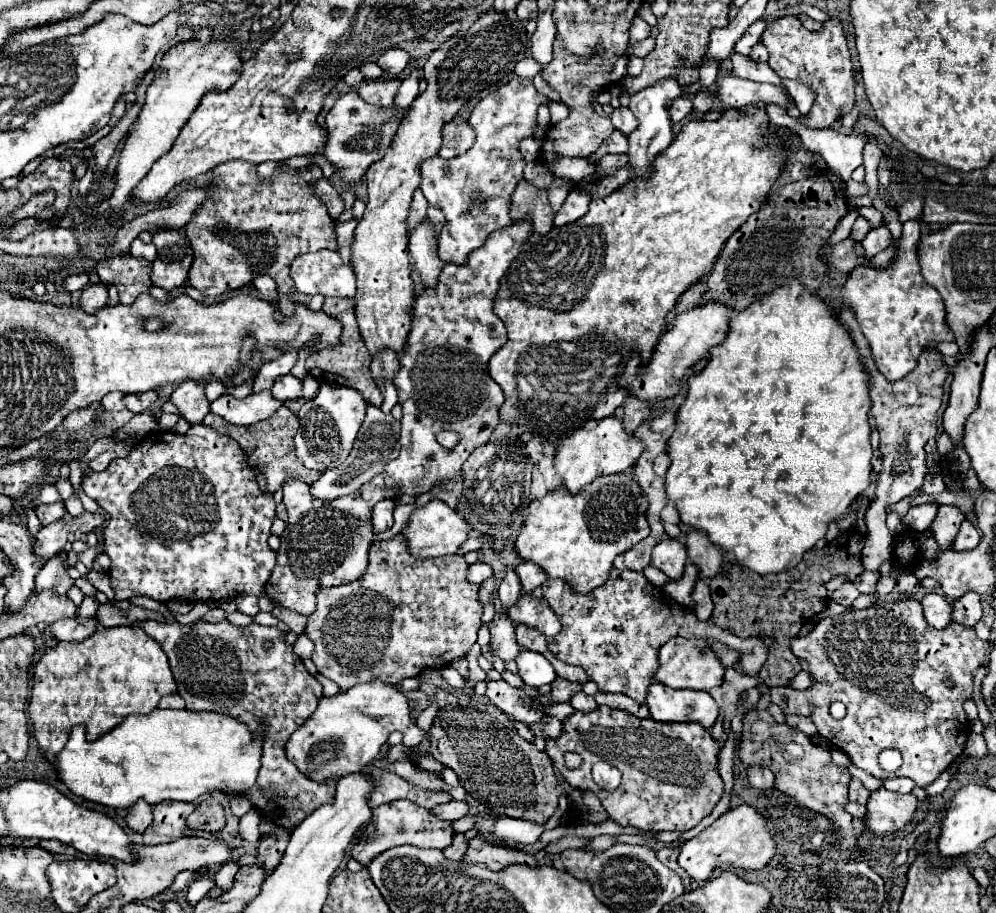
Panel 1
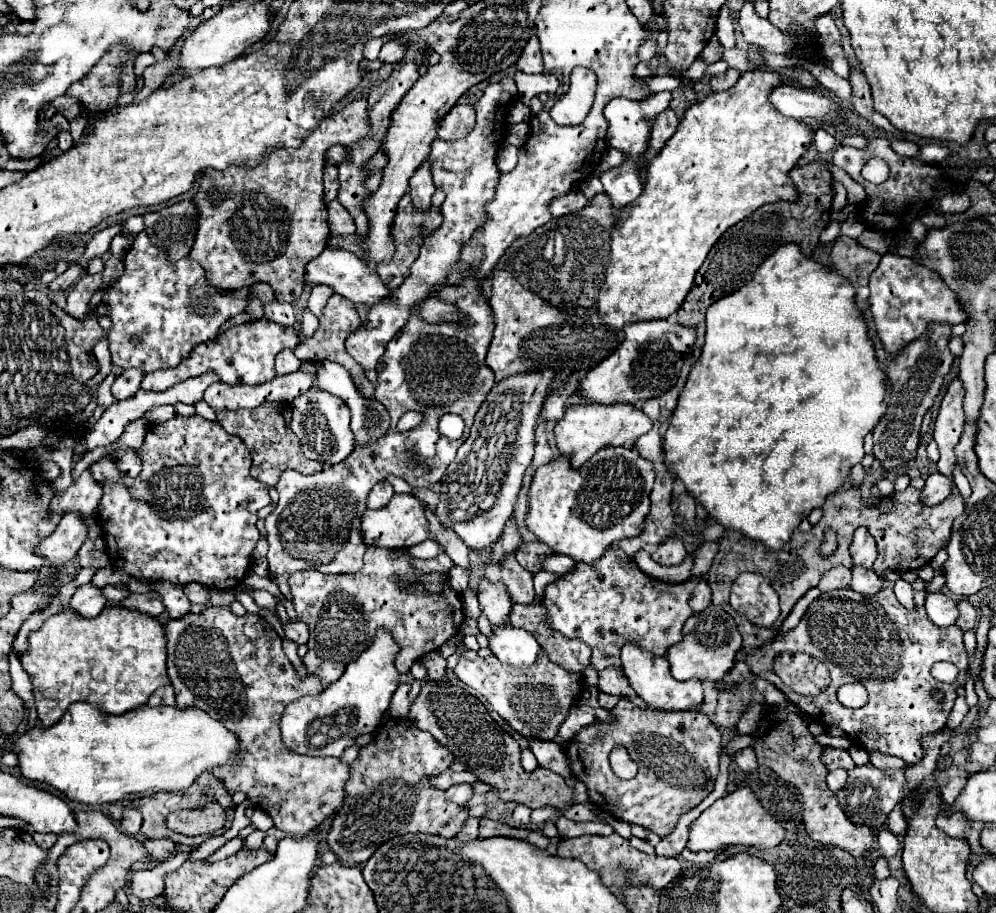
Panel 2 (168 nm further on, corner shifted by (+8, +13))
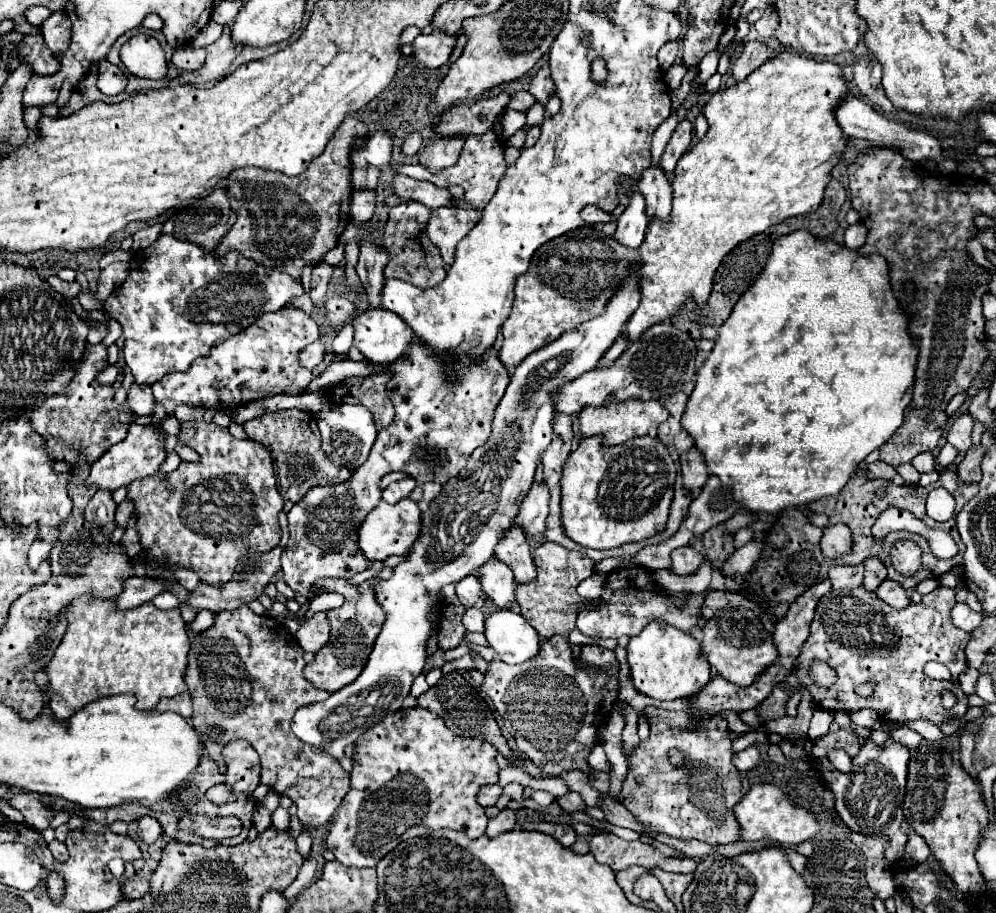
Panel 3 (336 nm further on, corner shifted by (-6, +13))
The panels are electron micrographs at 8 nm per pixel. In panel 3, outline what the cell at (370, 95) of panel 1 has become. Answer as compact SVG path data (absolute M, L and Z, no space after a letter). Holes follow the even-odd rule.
M352 114L346 116L322 156L314 158L302 176L286 176L256 166L234 170L226 180L226 188L228 192L242 192L240 198L230 196L238 220L226 234L226 240L218 244L216 252L226 254L226 250L240 250L258 264L300 280L304 266L320 260L330 248L334 248L350 222L350 148L366 134L366 124Z

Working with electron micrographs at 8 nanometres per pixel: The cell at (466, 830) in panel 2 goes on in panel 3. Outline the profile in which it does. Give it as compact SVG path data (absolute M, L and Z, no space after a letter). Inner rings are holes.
M502 810L496 818L492 818L490 822L488 822L488 828L486 828L486 834L488 836L498 836L498 834L502 834L502 832L508 832L508 830L512 830L514 826L516 826L516 822L518 822L518 816L512 812L512 810Z

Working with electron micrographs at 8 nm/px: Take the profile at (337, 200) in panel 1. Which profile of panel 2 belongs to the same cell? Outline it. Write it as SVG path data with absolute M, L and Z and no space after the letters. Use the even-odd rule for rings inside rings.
M328 166L324 170L324 200L326 200L326 204L338 196L338 188L340 188L338 170L334 166Z

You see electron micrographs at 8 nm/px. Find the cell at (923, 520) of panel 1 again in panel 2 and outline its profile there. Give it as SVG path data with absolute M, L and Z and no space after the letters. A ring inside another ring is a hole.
M940 472L930 474L926 480L926 486L920 490L920 500L924 506L936 506L950 496L950 488L952 488L952 482L946 476L942 476Z

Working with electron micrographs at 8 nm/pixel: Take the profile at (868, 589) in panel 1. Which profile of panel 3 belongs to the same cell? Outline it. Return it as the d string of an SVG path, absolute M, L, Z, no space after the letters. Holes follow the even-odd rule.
M892 580L882 582L882 588L878 588L876 596L896 610L904 610L910 606L910 598L908 598L906 590L898 582L892 582Z

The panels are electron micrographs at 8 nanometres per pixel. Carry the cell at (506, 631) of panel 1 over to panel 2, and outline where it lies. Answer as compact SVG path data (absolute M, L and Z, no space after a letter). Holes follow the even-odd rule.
M484 578L478 586L478 600L480 600L482 614L490 620L492 630L496 630L508 622L512 600L502 584L490 584Z

